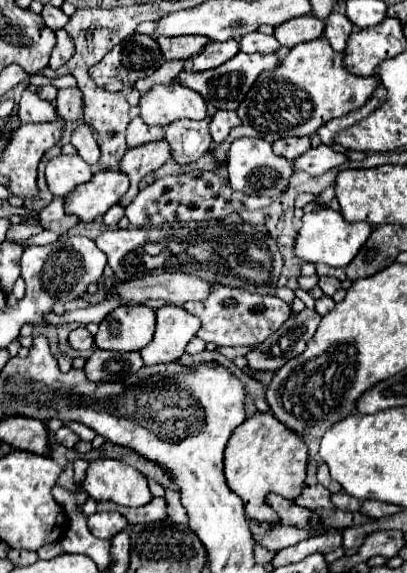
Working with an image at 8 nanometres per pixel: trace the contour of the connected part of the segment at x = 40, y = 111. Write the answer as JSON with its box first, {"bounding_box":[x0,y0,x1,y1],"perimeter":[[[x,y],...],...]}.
{"bounding_box":[19,90,59,122],"perimeter":[[[25,90],[21,96],[19,116],[23,122],[53,122],[59,118],[53,102],[45,102],[29,90]]]}

